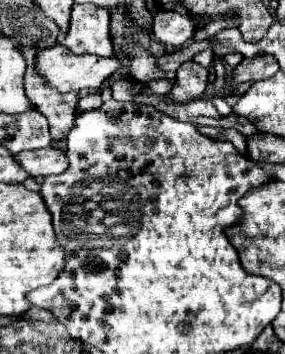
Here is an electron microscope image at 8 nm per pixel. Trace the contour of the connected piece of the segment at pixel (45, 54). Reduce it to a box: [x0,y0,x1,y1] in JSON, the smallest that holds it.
[36,46,120,92]

